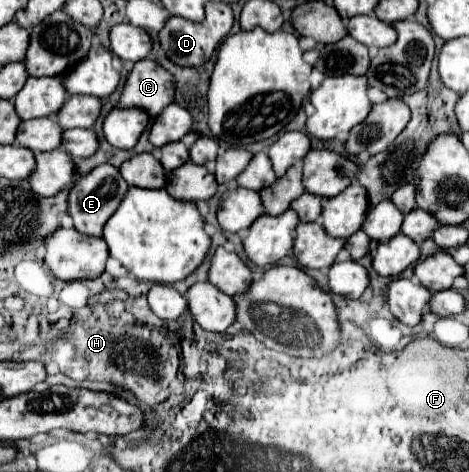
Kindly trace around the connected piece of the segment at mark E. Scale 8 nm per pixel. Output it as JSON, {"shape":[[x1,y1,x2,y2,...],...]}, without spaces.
{"shape":[[100,165,92,173,78,177,68,197,68,211,76,223,76,229,90,237,102,237,102,225,106,225,106,221,114,215,114,211,122,203,126,189,128,183,122,179,120,171,112,165]]}

